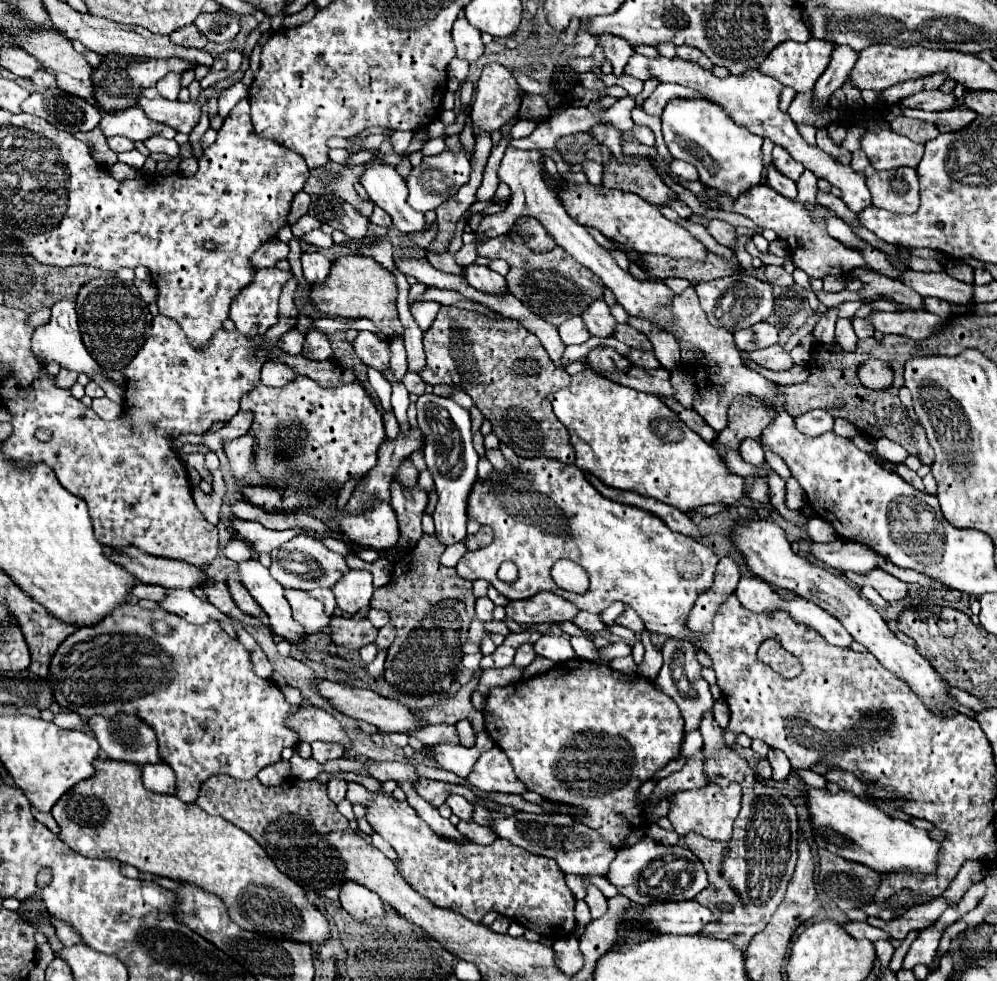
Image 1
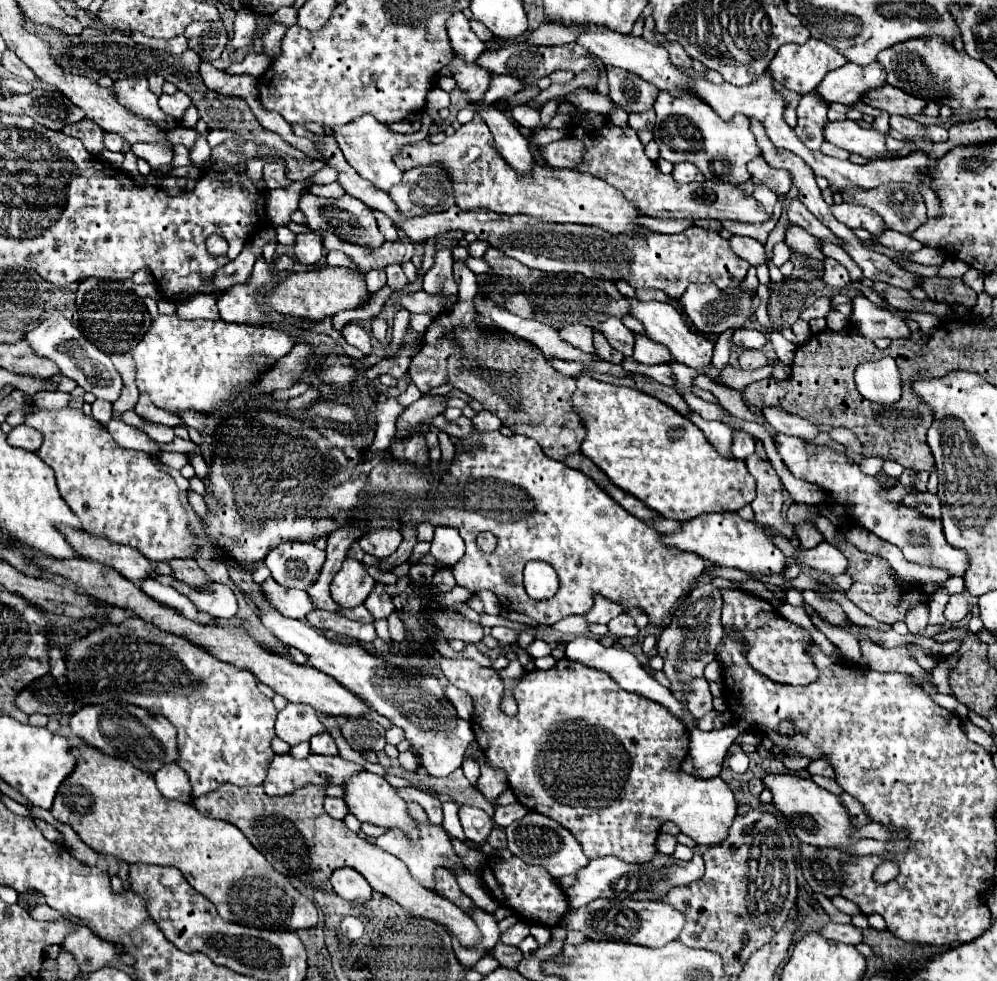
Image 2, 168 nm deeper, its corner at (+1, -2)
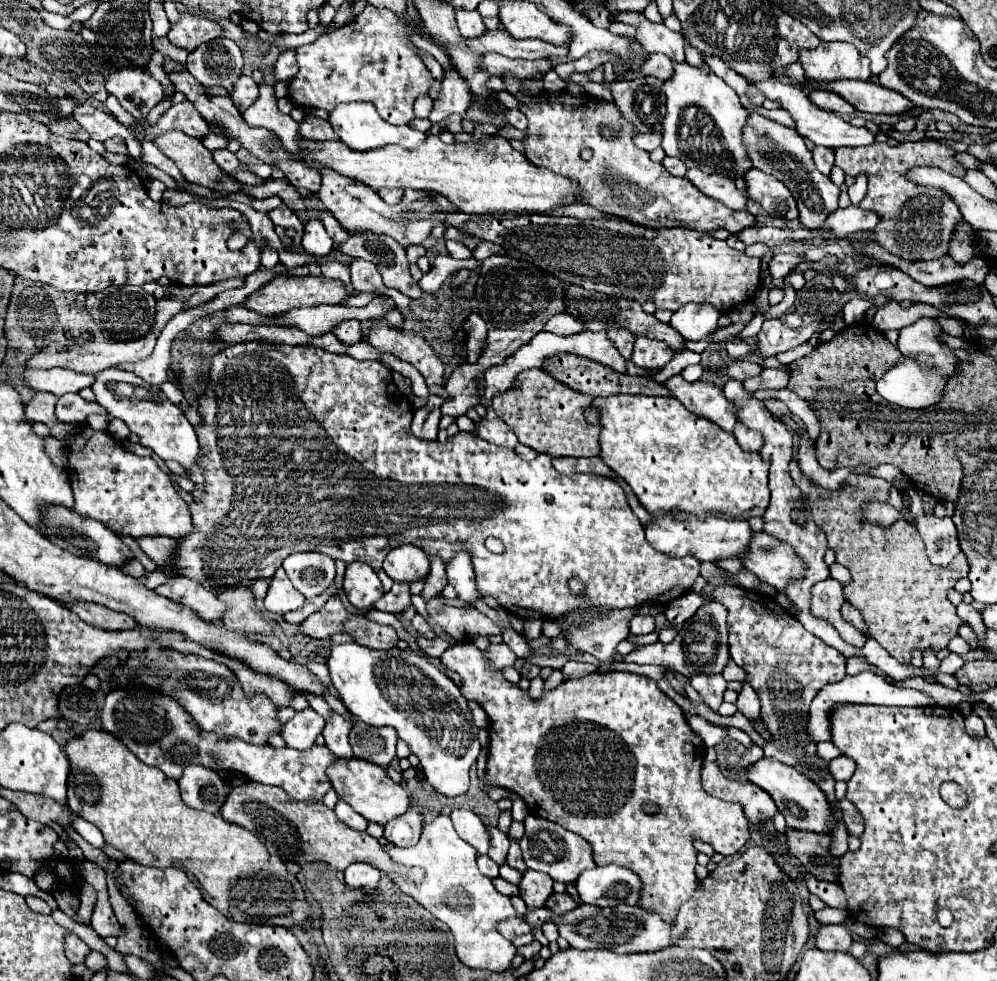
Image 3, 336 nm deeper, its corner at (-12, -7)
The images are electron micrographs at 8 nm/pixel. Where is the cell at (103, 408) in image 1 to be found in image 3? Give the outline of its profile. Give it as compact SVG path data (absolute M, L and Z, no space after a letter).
M67 393L59 397L55 407L55 417L63 423L79 426L93 413L103 413L103 407L97 403L86 402L79 393Z

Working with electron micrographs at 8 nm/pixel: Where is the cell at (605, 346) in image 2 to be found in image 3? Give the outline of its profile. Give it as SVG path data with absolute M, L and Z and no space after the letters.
M609 329L607 335L613 341L613 345L619 349L623 359L629 361L631 353L633 353L633 339L635 339L635 335L631 335L629 331L617 331L617 329Z

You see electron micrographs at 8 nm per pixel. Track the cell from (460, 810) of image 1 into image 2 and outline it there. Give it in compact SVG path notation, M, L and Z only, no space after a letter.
M462 806L460 808L460 822L462 822L462 828L466 832L466 838L476 842L476 844L486 842L490 832L492 832L492 828L494 828L492 818L480 808Z

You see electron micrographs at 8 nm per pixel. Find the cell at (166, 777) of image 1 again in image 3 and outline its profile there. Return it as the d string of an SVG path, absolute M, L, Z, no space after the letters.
M203 765L185 767L181 779L177 781L181 789L181 799L193 807L207 813L219 813L229 793L227 783L219 777L217 771Z

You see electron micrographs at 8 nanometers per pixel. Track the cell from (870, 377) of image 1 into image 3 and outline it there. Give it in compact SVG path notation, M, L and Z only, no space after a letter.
M917 319L899 331L899 349L903 353L901 361L876 382L876 392L885 401L907 409L923 409L937 403L937 399L941 399L945 379L955 371L957 363L953 351L941 341L941 327L935 319Z

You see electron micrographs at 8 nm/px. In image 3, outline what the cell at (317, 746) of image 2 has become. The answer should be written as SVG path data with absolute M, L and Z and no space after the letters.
M333 713L333 717L327 721L323 737L325 737L325 745L329 747L329 751L333 755L337 755L339 759L353 759L351 753L351 745L347 741L347 735L351 731L351 723L347 723L341 715Z

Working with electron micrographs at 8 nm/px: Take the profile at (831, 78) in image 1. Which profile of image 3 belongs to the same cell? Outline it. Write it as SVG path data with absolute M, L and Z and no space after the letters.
M817 145L817 147L813 149L813 161L815 161L815 165L817 165L817 169L819 169L821 173L829 175L829 173L831 173L831 167L833 167L833 149Z

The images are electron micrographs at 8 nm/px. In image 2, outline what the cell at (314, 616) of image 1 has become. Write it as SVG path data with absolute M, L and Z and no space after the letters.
M272 576L260 584L260 590L264 590L264 598L268 598L270 606L276 606L276 610L288 618L302 620L314 608L310 596L304 590L284 588Z

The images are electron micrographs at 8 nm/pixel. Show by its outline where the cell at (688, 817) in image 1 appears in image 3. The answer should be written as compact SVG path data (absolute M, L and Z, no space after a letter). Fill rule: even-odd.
M461 641L449 647L441 655L441 663L459 673L463 679L461 691L465 699L477 701L491 721L487 781L521 795L533 815L551 819L589 841L597 865L615 863L635 871L643 881L641 907L659 911L665 921L675 921L677 907L681 907L681 903L693 895L699 883L695 877L697 851L691 845L693 837L703 839L721 855L733 855L747 843L749 823L743 807L705 793L701 787L705 745L697 735L693 735L685 721L683 709L673 703L653 679L627 671L591 673L579 679L565 679L559 687L543 691L539 699L533 699L529 691L509 683L501 671L493 669L483 651L471 641ZM593 781L617 783L609 791L603 791L603 797L611 799L599 801L597 795L589 795L593 793L589 789ZM647 803L657 805L659 811L653 815L645 813L643 805Z

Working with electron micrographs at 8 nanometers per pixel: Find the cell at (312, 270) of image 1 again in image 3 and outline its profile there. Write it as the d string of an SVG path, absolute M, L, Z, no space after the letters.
M311 219L305 223L305 235L303 235L303 249L305 253L313 257L327 257L333 251L333 241L327 235L321 221Z

